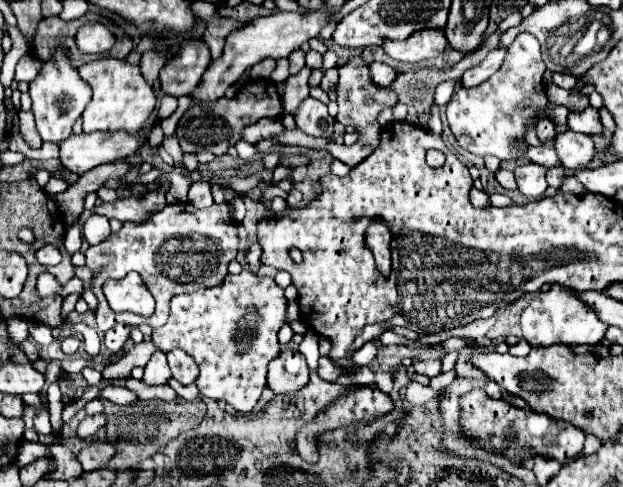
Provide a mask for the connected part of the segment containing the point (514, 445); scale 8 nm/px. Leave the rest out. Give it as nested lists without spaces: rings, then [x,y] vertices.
[[[471,389],[469,393],[459,397],[461,409],[461,429],[473,445],[507,457],[511,463],[521,463],[523,459],[547,457],[557,459],[561,465],[577,459],[581,455],[581,447],[585,441],[583,431],[571,427],[571,423],[559,423],[555,419],[547,419],[547,415],[533,413],[529,409],[519,409],[503,399],[491,399],[483,389]]]

